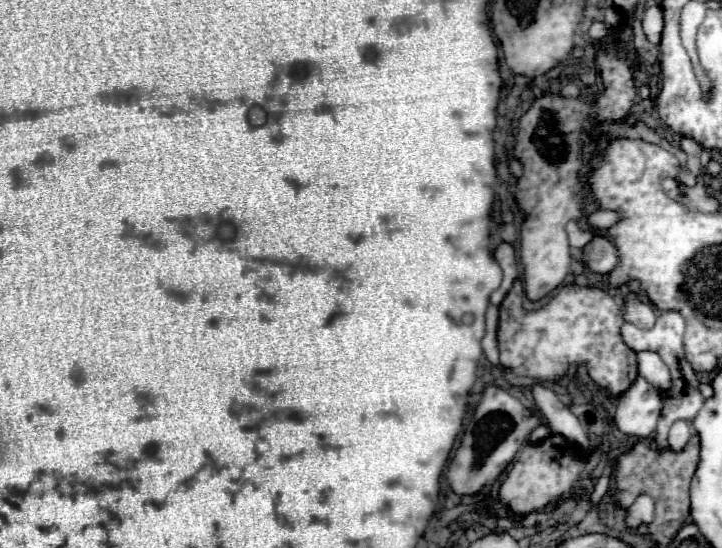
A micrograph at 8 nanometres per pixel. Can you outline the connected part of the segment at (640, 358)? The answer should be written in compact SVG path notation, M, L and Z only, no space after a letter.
M641 351L637 353L637 363L639 363L639 375L653 385L659 391L665 391L672 385L671 375L663 359L653 353L653 351Z

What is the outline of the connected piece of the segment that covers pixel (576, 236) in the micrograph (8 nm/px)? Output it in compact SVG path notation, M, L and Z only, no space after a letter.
M569 221L569 223L567 223L567 235L569 235L569 243L571 243L573 247L583 247L583 245L593 237L593 233L587 231L587 229L581 229L581 227L577 225L577 221Z

